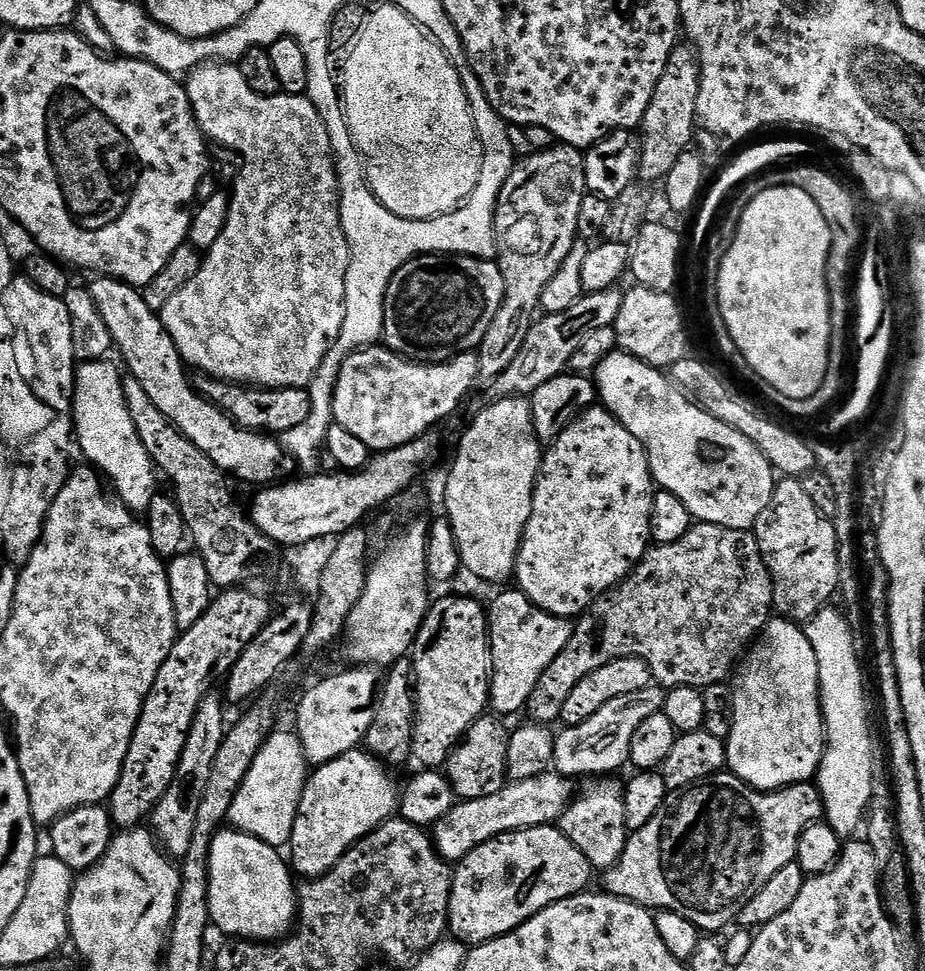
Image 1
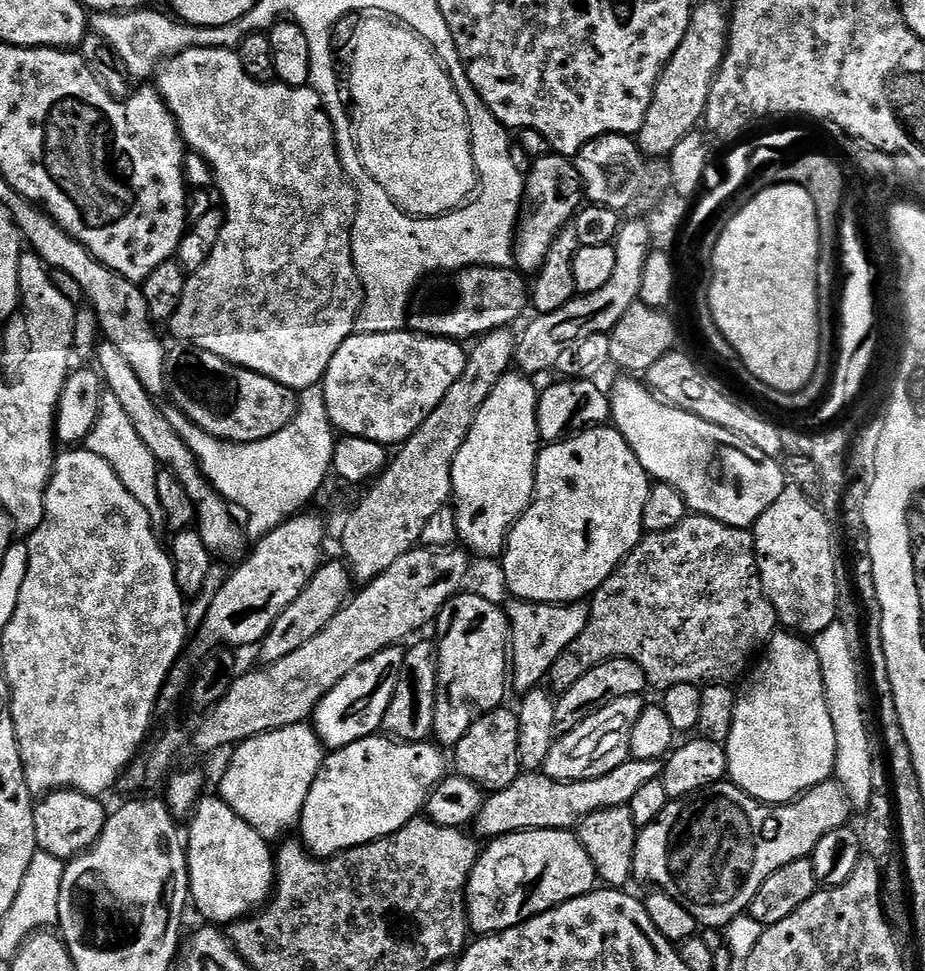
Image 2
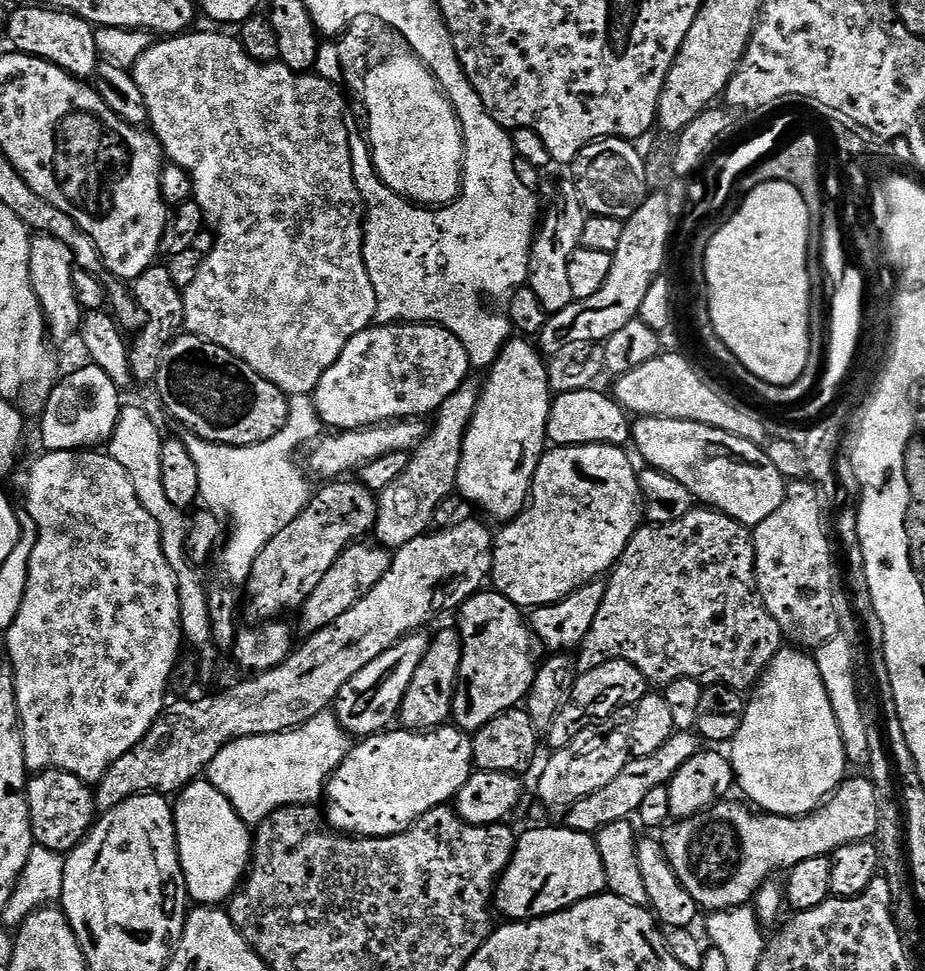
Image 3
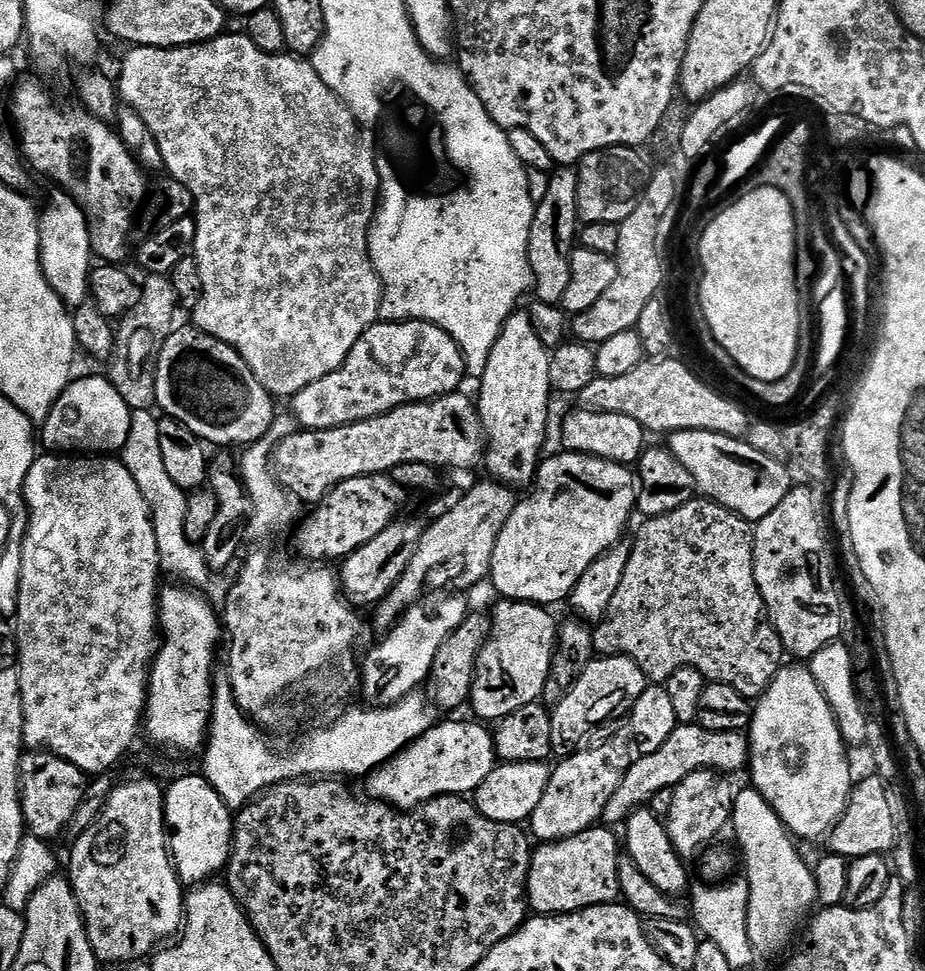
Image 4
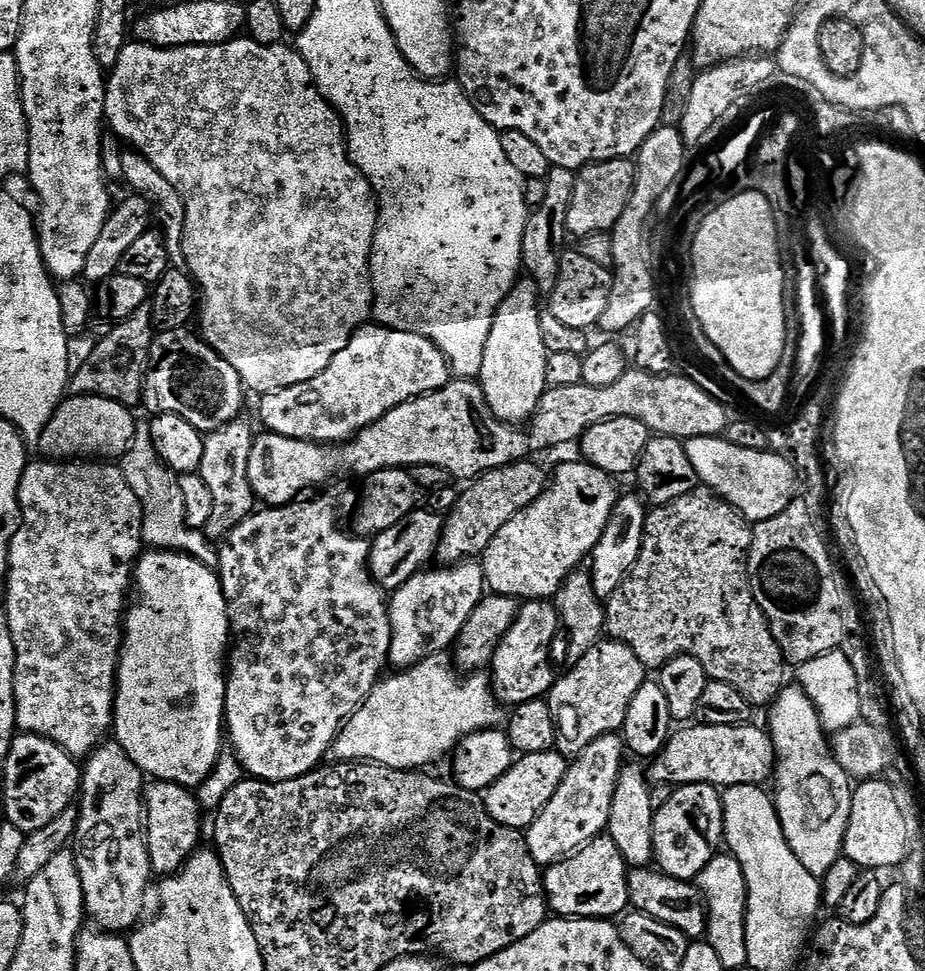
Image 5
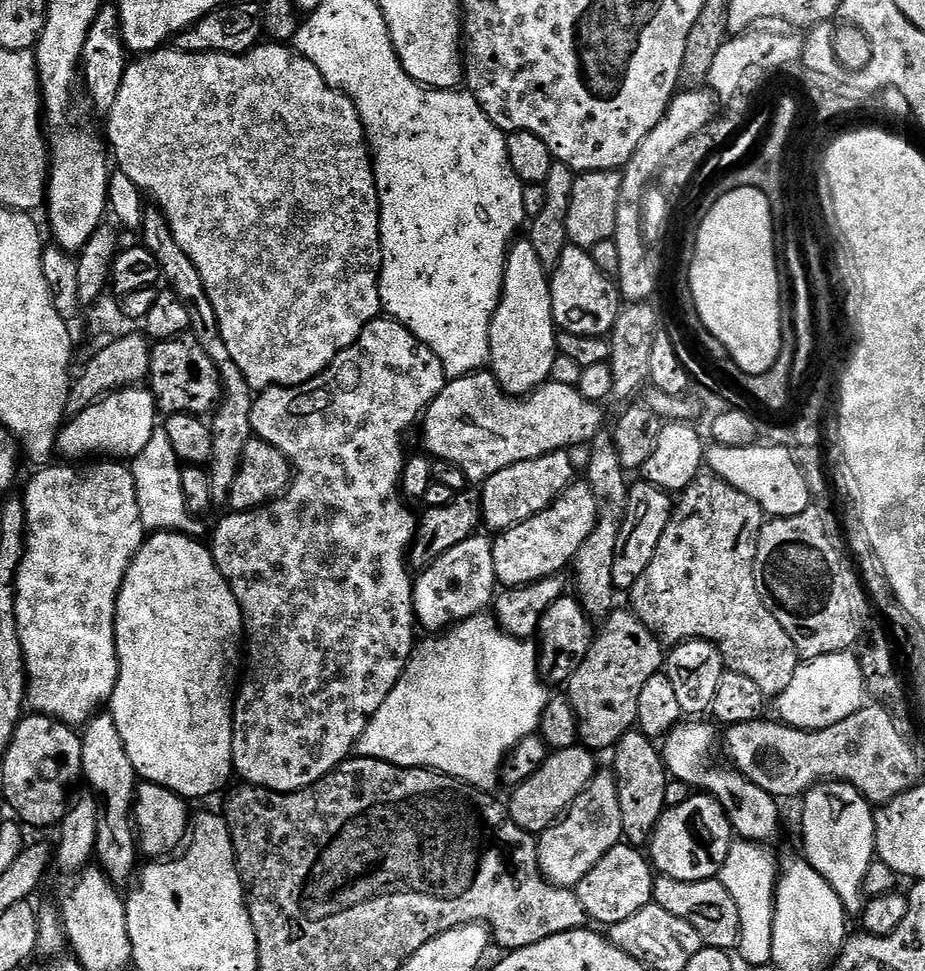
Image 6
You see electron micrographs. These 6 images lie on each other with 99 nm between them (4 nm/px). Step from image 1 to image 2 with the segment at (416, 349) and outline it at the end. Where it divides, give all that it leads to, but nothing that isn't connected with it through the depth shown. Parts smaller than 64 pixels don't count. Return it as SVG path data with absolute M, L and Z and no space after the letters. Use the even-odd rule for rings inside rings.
M473 266L461 268L459 272L451 273L444 284L444 304L435 308L428 304L420 313L413 315L410 320L411 331L425 336L444 336L448 340L468 342L487 333L507 329L524 311L530 308L530 284L519 271L507 268L482 268Z

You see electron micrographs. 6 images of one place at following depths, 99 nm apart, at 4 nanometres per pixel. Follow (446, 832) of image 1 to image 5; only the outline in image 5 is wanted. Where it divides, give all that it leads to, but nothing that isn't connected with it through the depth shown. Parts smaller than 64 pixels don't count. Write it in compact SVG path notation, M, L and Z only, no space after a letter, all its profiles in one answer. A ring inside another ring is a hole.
M696 722L691 726L684 726L681 730L673 731L672 737L664 747L664 751L655 757L651 779L655 783L668 783L675 786L681 784L713 784L715 788L727 790L743 784L767 785L773 779L778 768L776 744L772 741L771 731L767 727L759 728L756 722L739 724L738 726L718 726L717 724L705 724Z

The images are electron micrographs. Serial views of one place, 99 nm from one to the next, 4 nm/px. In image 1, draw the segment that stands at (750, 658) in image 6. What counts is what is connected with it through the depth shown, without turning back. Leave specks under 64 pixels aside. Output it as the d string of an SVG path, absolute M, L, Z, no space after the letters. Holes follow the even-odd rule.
M693 523L691 530L682 538L678 538L678 542L649 547L636 567L633 568L632 573L625 580L621 580L616 587L609 588L603 596L597 598L591 608L575 621L573 636L562 652L544 668L544 673L537 678L537 684L534 686L526 705L527 719L545 726L555 725L560 720L562 708L566 706L566 700L570 698L570 690L574 690L574 686L578 686L578 682L582 682L582 678L586 678L586 674L594 674L594 670L627 656L637 656L639 660L645 660L652 671L653 681L657 685L661 684L661 689L664 690L677 688L678 686L690 686L703 690L715 684L723 684L733 675L734 669L739 665L750 645L760 635L763 628L767 626L773 612L772 575L769 574L768 568L764 565L764 559L760 553L755 535L748 530L734 530L717 524Z

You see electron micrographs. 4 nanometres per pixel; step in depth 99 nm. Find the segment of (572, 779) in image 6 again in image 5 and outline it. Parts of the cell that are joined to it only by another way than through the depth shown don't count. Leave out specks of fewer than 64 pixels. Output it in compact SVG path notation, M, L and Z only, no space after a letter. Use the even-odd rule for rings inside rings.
M559 750L521 755L510 771L495 780L483 793L488 812L507 828L527 830L546 810L546 806L562 786L569 765L569 757Z

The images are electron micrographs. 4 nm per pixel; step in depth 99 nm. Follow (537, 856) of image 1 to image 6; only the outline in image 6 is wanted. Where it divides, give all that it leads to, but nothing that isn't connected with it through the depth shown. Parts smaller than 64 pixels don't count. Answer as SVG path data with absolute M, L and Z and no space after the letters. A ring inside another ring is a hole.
M627 842L616 844L588 874L577 884L574 891L578 902L582 902L582 910L586 910L589 921L597 920L600 924L611 926L630 918L630 914L638 914L638 910L653 903L652 882L654 869L639 847Z

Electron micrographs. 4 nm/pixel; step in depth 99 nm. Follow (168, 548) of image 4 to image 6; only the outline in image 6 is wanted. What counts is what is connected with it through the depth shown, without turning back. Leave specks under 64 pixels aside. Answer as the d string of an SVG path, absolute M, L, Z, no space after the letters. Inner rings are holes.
M162 426L156 428L154 434L151 435L150 442L146 444L145 450L133 459L130 467L135 480L135 492L138 494L139 513L142 514L146 528L151 527L155 522L156 511L161 508L165 518L176 523L173 525L180 526L180 523L184 523L182 526L187 535L193 538L202 538L207 535L208 530L201 526L204 524L203 519L193 516L189 507L186 506L185 495L182 492L182 464L174 454L170 438L167 437ZM204 534L205 536L203 536Z

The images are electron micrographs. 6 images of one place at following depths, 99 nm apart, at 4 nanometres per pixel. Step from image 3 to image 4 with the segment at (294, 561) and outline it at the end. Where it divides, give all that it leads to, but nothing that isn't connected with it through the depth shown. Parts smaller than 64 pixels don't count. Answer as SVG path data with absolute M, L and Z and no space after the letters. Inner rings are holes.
M362 475L336 484L314 509L314 514L297 527L296 546L308 562L343 561L345 556L376 538L397 519L407 491L391 475Z

